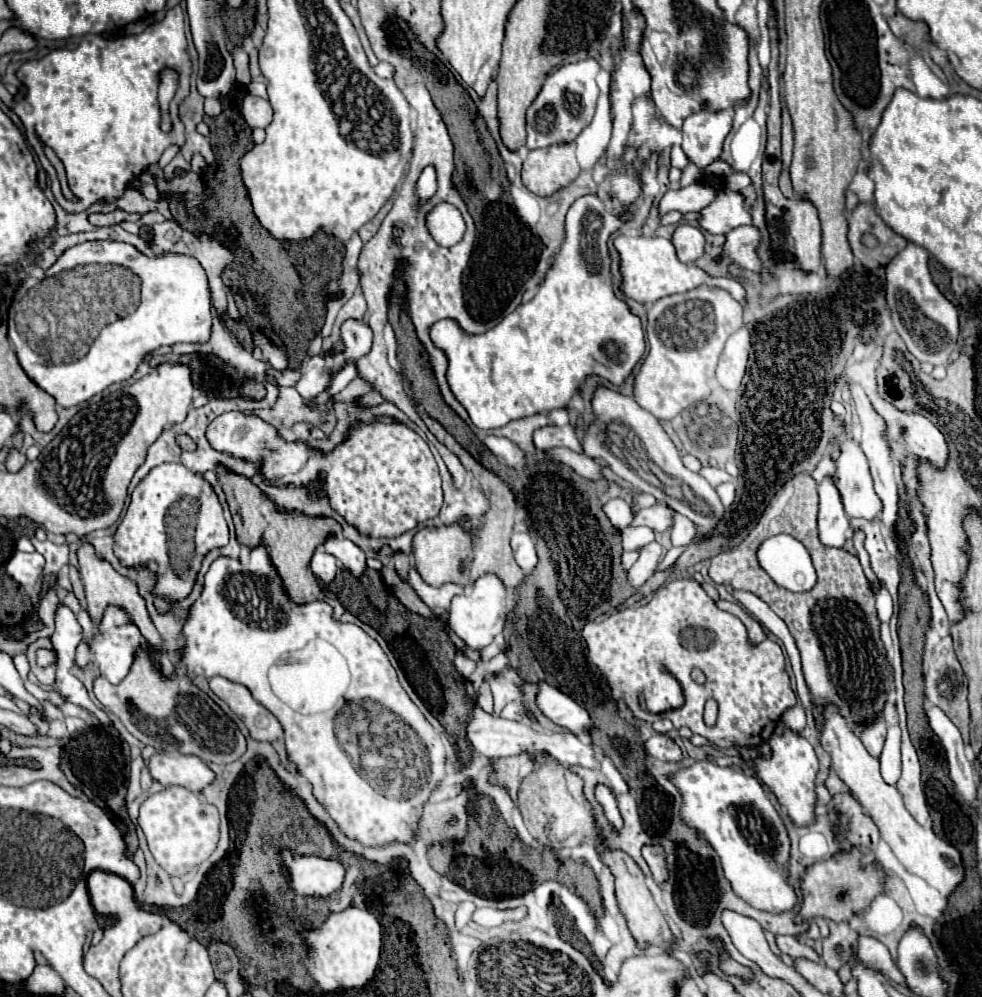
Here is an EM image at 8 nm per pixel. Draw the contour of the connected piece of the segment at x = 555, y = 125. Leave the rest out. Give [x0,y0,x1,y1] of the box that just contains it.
[527,58,601,148]

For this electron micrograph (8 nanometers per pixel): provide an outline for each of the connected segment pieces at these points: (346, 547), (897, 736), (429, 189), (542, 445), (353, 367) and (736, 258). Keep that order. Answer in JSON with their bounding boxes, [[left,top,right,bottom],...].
[[323,536,367,578],[879,702,901,784],[417,166,437,202],[533,424,581,454],[329,360,357,396],[713,226,761,272]]

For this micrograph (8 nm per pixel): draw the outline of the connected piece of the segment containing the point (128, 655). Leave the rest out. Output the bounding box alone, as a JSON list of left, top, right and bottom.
[75,606,145,684]

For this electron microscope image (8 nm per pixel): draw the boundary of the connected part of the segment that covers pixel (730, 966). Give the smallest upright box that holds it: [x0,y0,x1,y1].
[721,954,751,980]

